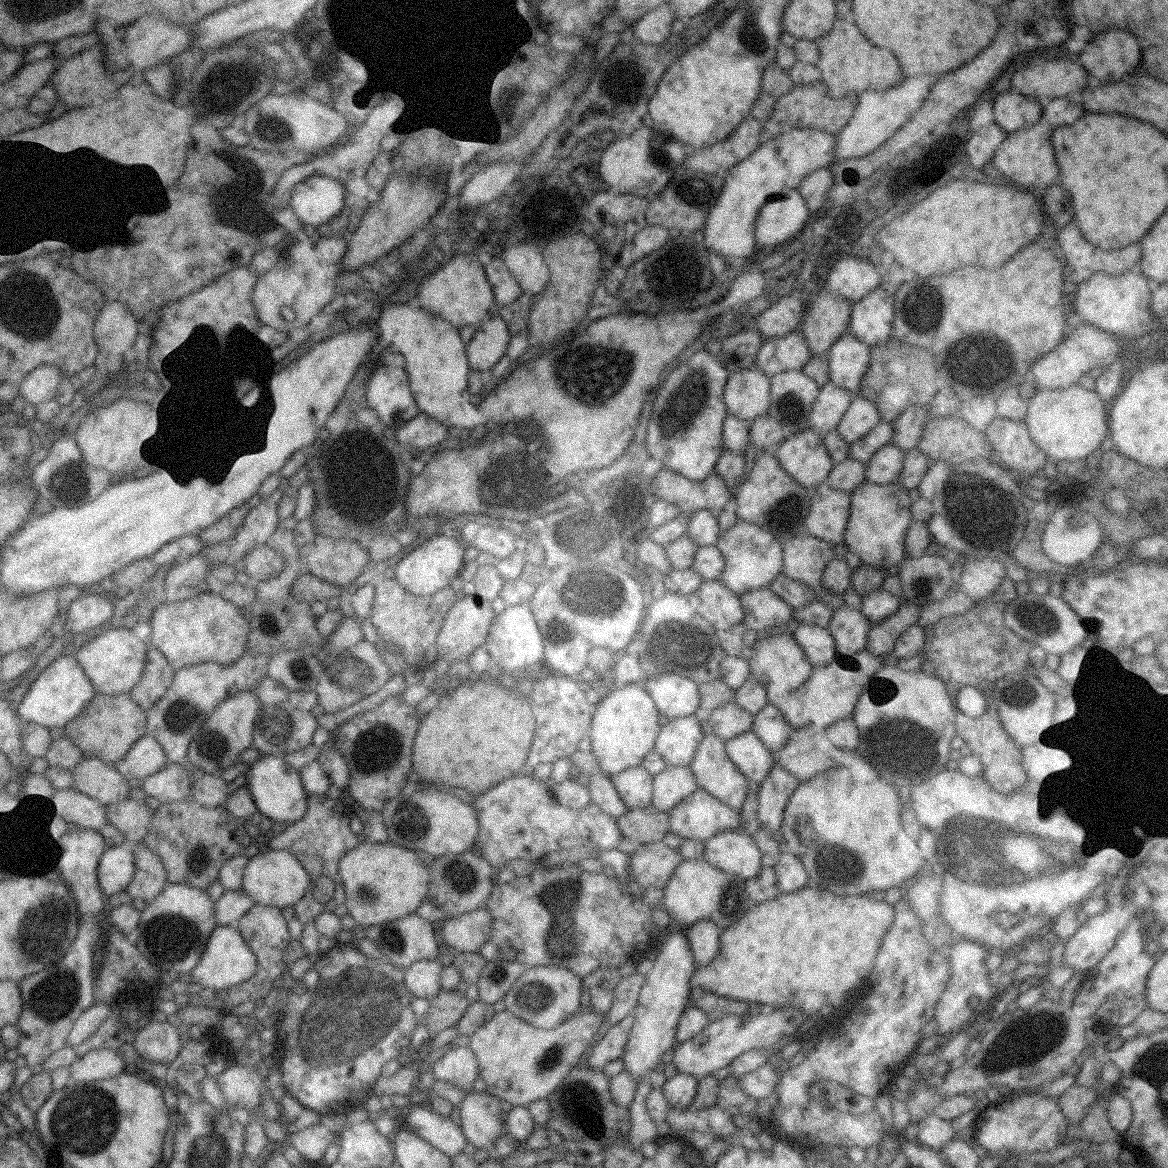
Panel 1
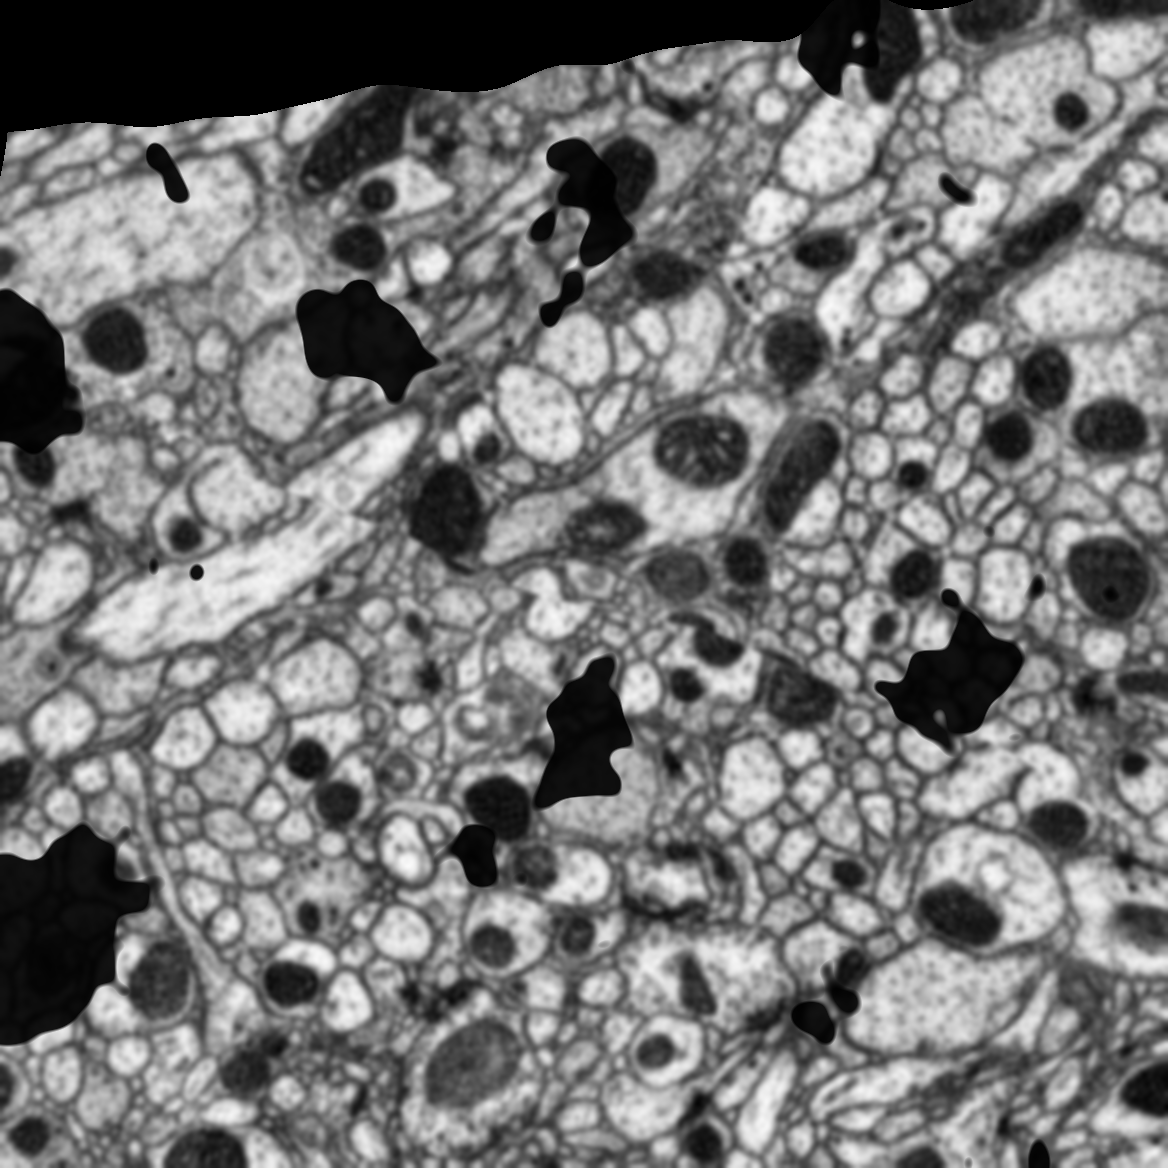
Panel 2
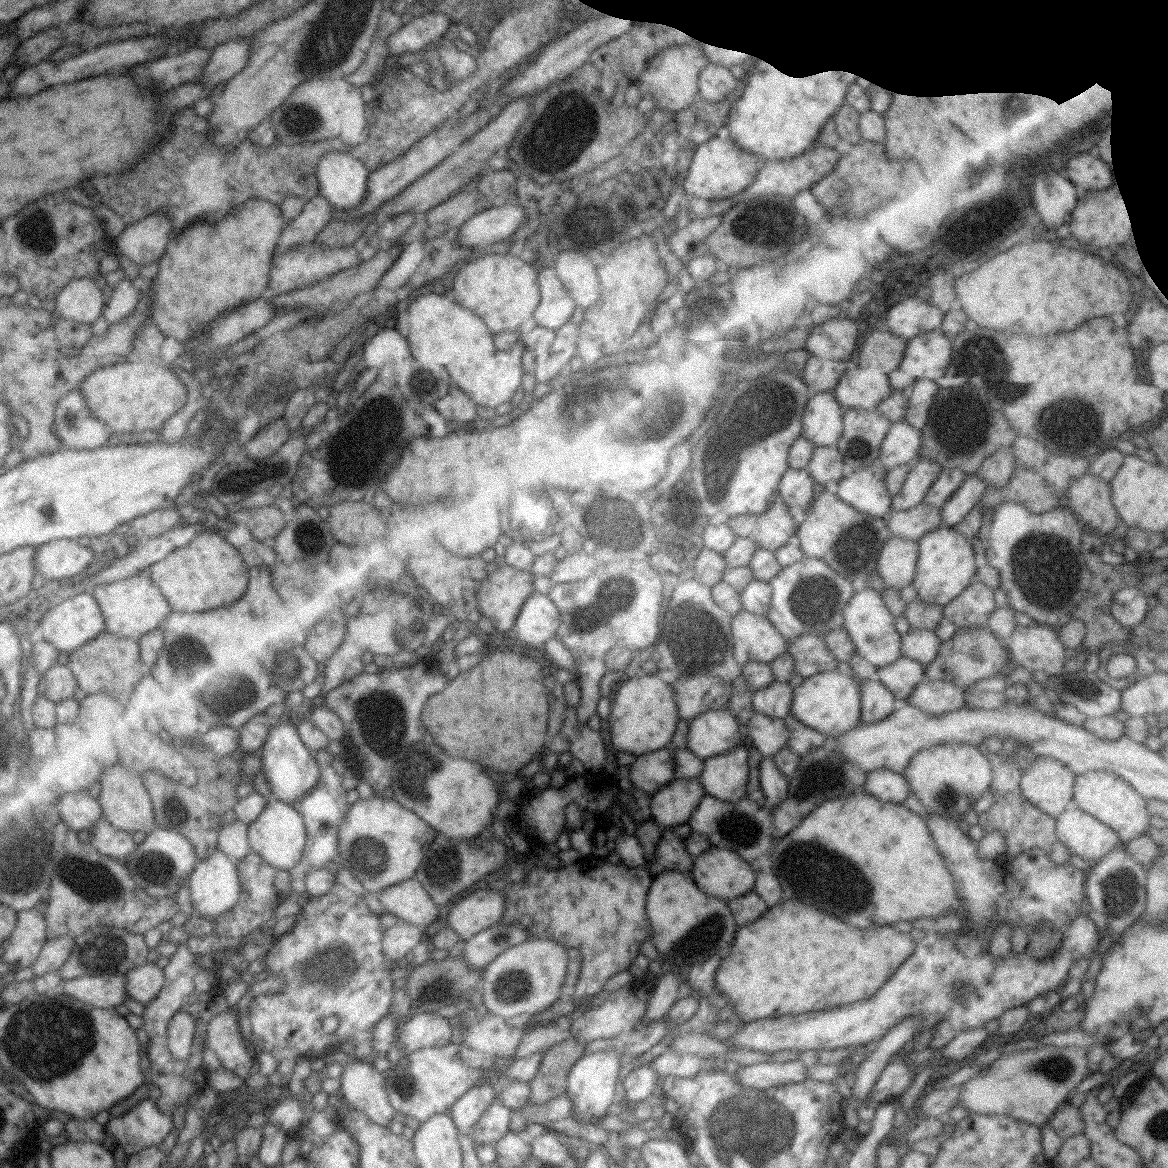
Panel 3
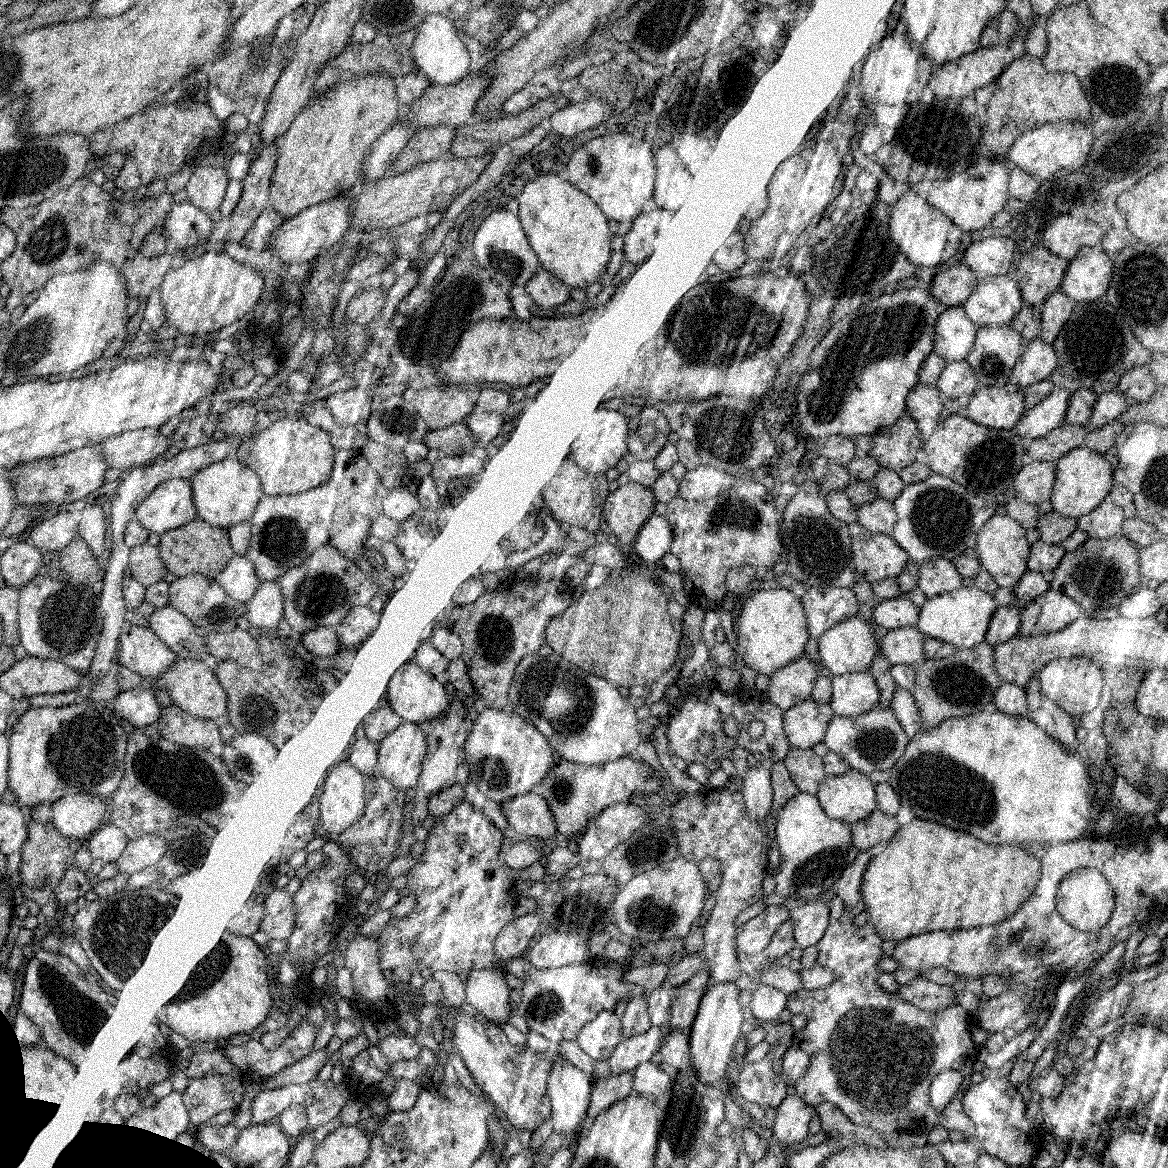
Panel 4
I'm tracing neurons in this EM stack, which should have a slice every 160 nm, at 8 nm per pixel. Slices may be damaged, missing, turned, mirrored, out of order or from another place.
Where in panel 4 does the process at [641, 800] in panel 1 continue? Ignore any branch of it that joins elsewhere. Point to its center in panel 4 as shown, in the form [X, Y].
[794, 683]

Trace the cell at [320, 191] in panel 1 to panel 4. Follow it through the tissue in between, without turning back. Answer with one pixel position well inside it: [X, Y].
[437, 51]

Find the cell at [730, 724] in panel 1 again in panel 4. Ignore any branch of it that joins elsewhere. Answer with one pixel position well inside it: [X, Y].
[904, 646]

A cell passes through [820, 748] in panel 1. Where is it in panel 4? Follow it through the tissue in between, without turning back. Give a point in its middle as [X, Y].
[1128, 644]

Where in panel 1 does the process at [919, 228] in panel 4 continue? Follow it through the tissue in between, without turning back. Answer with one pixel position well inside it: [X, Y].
[779, 165]

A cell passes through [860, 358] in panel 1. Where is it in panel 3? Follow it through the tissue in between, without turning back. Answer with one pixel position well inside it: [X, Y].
[922, 394]

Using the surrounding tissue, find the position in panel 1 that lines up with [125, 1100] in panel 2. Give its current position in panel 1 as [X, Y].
[5, 1051]

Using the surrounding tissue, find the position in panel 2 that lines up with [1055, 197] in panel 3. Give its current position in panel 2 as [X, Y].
[1105, 196]

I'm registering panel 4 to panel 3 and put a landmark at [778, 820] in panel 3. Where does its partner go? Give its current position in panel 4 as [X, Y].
[899, 736]

